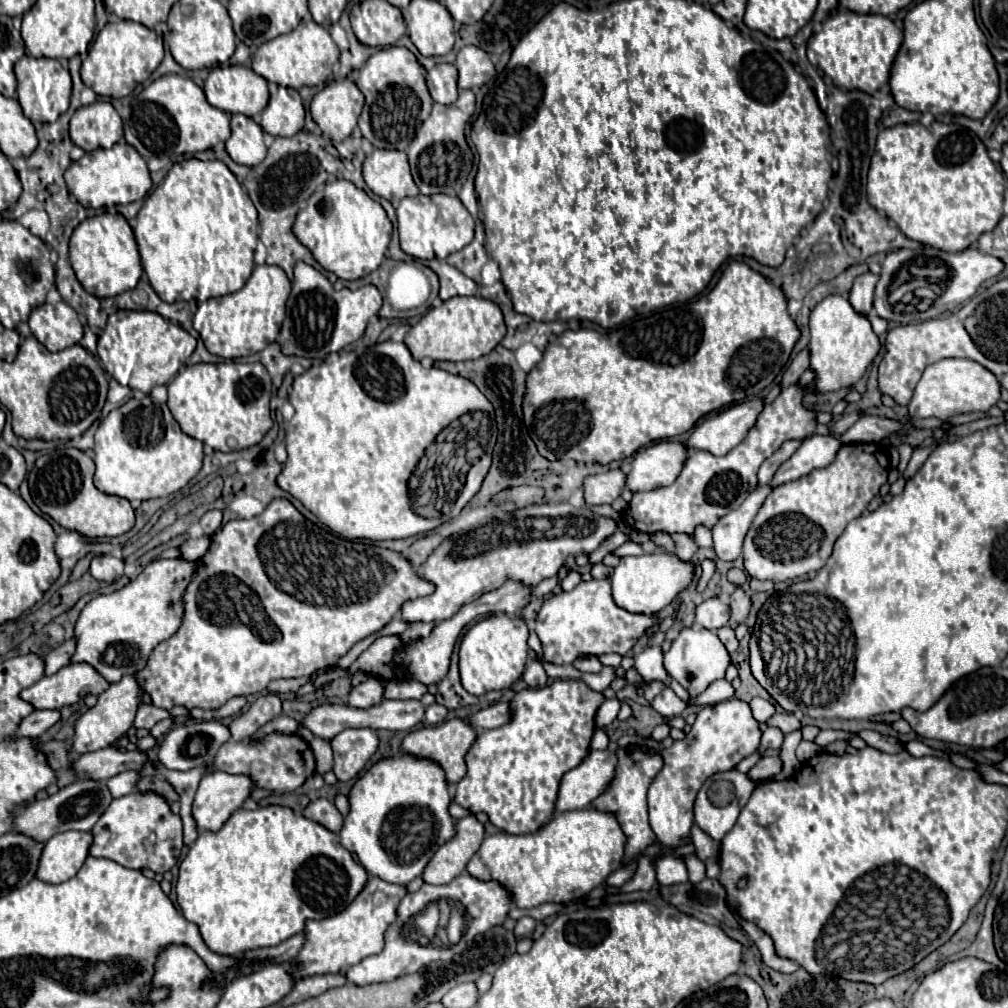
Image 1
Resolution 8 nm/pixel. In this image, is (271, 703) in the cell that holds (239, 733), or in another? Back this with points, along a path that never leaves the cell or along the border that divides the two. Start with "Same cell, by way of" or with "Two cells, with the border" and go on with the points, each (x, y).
Same cell, by way of (254, 712)

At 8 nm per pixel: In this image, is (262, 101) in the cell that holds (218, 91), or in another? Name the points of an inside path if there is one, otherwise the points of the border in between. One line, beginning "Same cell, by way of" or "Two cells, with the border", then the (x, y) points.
Same cell, by way of (228, 103)

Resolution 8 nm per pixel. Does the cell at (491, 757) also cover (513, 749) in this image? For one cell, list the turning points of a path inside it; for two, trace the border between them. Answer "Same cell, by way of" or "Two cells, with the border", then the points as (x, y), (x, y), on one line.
Same cell, by way of (489, 750)

